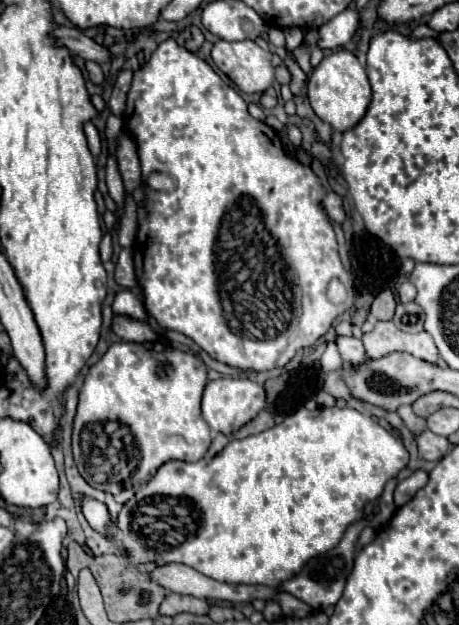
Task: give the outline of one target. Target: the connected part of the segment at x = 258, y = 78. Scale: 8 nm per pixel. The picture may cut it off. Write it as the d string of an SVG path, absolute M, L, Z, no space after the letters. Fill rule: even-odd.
M219 40L211 50L211 58L215 66L227 74L231 82L235 82L237 88L245 94L261 94L275 80L271 54L257 46L253 40Z

